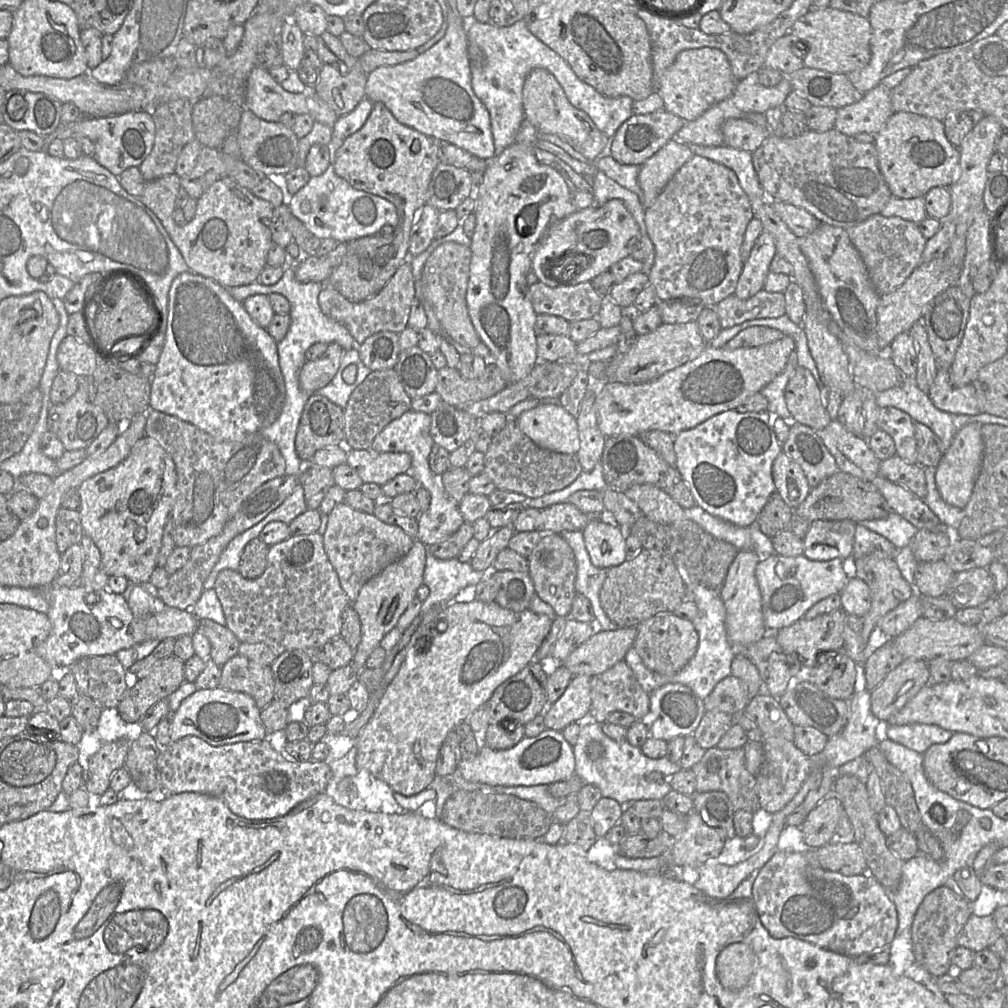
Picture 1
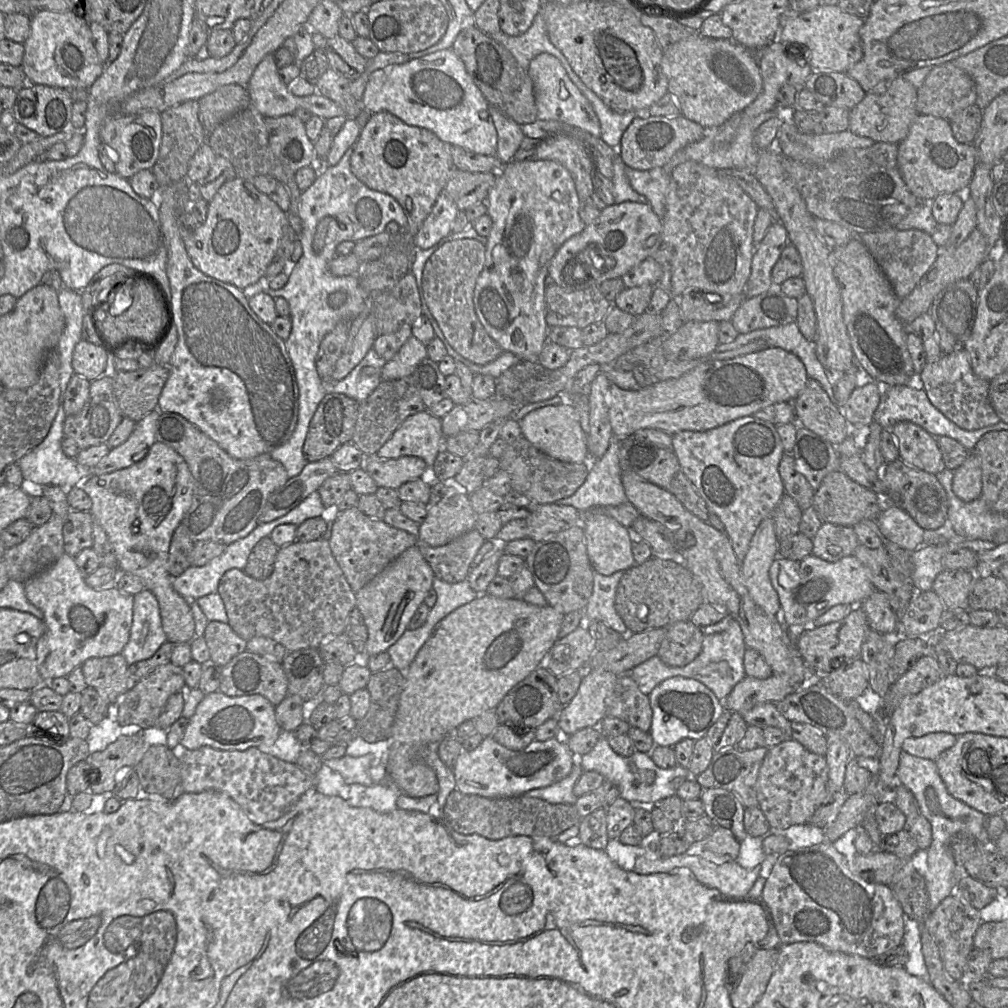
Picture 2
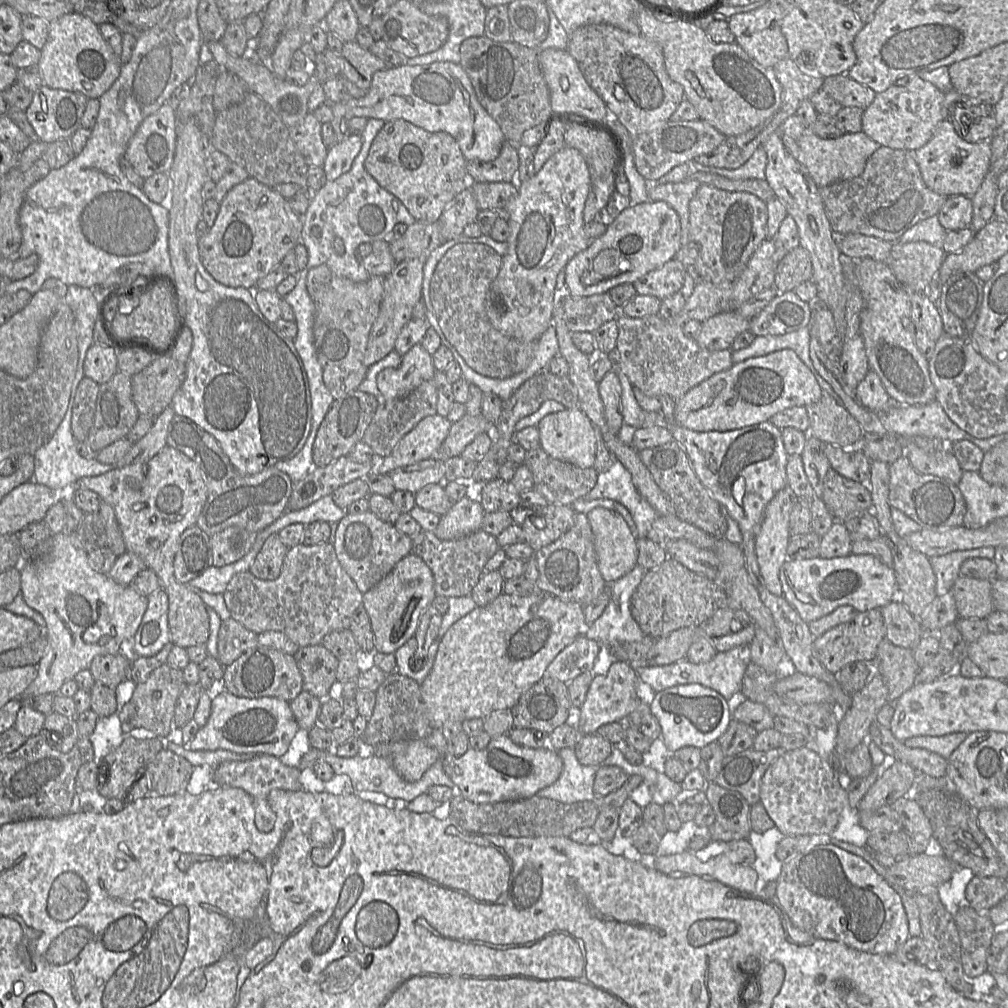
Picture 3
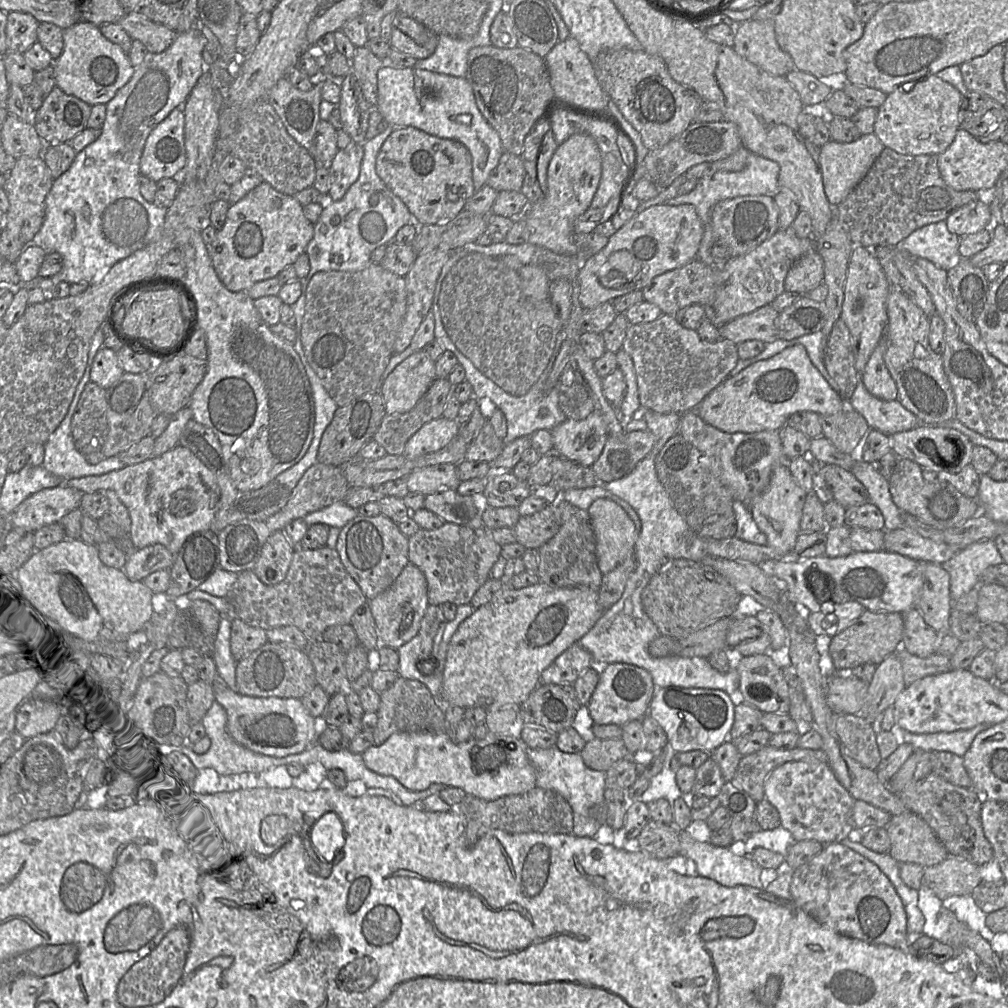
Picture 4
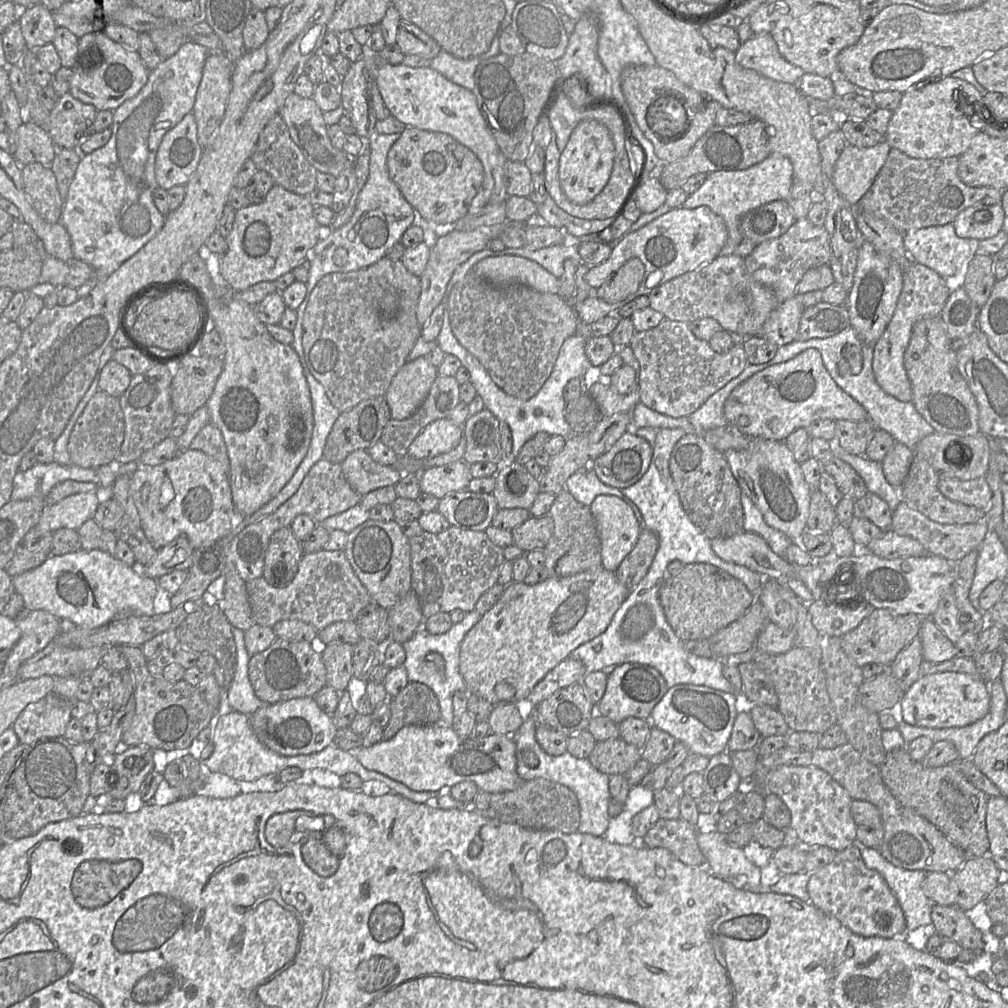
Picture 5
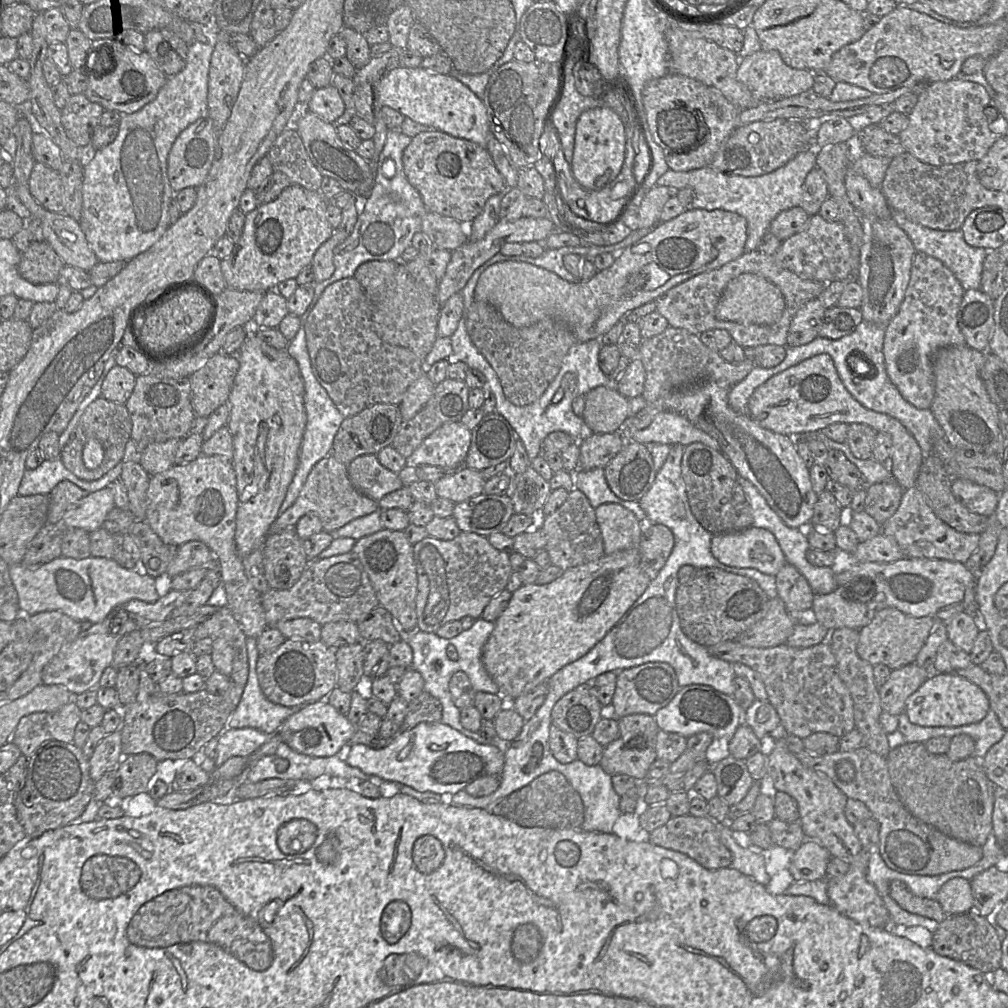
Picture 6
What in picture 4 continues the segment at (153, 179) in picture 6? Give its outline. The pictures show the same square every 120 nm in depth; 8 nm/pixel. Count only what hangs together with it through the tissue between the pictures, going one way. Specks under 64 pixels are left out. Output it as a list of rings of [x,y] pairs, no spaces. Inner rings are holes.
[[[198,26],[196,29],[179,33],[163,52],[156,54],[148,52],[143,62],[134,67],[130,80],[105,105],[106,118],[101,127],[101,135],[78,152],[68,170],[53,180],[45,199],[45,216],[42,226],[32,241],[27,244],[42,248],[46,254],[58,253],[62,258],[62,268],[51,277],[36,277],[22,283],[21,288],[36,289],[39,287],[41,278],[50,278],[56,284],[60,282],[96,284],[117,262],[160,238],[167,208],[148,202],[140,193],[140,159],[149,134],[175,108],[185,103],[198,79],[206,71],[202,58],[206,43],[207,40],[199,31]]]

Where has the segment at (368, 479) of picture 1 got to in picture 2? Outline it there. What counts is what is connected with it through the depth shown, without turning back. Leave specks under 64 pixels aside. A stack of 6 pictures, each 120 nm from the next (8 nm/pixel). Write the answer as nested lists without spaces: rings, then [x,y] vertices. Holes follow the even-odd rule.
[[[364,456],[360,468],[369,474],[378,487],[398,489],[406,482],[419,479],[428,466],[417,456],[396,459]]]

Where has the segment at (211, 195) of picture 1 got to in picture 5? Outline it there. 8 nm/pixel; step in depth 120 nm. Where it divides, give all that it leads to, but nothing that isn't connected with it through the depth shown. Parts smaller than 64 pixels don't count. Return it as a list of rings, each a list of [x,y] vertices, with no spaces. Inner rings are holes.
[[[275,184],[259,204],[249,204],[235,213],[232,230],[226,239],[226,249],[218,254],[219,273],[225,283],[234,291],[243,291],[259,282],[274,282],[280,276],[291,272],[304,259],[309,249],[321,238],[322,226],[313,214],[314,205],[307,196],[298,195]]]

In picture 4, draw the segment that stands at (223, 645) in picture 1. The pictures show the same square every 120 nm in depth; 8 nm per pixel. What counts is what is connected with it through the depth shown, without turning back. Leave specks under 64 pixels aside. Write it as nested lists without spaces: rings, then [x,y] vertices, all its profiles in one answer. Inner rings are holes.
[[[238,618],[231,620],[230,650],[233,658],[240,661],[265,645],[268,642],[266,631]]]

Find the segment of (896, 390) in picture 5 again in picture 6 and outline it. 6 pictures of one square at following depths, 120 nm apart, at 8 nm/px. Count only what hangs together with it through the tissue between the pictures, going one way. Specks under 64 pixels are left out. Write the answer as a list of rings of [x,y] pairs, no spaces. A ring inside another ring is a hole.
[[[922,252],[915,254],[904,299],[897,313],[885,326],[883,354],[890,381],[901,396],[918,409],[930,409],[934,399],[933,356],[935,352],[947,346],[966,345],[958,325],[958,312],[964,293],[963,286],[940,260]]]

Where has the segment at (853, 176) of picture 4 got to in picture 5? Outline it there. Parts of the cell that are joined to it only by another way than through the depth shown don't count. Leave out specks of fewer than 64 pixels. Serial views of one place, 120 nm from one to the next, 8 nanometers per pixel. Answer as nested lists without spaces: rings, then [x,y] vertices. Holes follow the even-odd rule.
[[[886,141],[867,148],[851,145],[844,148],[836,162],[832,180],[839,194],[851,205],[856,204],[870,189],[891,148]]]

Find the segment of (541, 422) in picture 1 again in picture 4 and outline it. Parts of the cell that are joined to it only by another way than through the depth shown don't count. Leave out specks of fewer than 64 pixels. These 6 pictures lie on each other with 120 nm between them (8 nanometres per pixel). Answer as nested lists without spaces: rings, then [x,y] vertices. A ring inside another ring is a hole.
[[[595,411],[583,420],[566,419],[551,434],[556,455],[586,467],[598,460],[610,436],[605,420]]]

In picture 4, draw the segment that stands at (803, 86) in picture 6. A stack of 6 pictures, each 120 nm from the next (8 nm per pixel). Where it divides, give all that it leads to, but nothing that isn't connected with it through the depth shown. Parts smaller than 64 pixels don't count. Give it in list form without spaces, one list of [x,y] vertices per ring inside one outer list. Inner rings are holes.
[[[750,19],[735,27],[734,50],[743,58],[774,76],[796,69],[791,56],[777,43],[774,22]]]

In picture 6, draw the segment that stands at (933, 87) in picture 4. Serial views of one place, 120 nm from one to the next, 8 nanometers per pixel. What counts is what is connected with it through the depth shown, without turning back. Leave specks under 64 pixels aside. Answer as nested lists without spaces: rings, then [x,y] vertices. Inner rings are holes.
[[[960,78],[937,81],[923,85],[917,96],[917,103],[908,115],[908,126],[898,134],[898,137],[906,152],[924,163],[943,166],[979,161],[1000,137],[990,128],[990,122],[985,113],[985,108],[994,107],[993,99],[980,84]]]

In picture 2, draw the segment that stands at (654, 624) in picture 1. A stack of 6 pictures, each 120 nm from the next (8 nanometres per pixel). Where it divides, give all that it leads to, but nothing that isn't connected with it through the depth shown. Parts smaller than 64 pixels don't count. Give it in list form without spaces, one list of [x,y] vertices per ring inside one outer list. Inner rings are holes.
[[[676,622],[666,628],[657,656],[668,666],[686,666],[700,654],[703,637],[691,622]]]

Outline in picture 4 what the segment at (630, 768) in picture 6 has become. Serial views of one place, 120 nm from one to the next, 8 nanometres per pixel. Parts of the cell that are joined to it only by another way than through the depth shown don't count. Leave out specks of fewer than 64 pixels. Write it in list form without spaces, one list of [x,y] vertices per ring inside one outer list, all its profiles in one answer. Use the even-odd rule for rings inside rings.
[[[599,739],[586,743],[580,755],[587,767],[606,772],[614,763],[626,758],[629,752],[622,739]]]

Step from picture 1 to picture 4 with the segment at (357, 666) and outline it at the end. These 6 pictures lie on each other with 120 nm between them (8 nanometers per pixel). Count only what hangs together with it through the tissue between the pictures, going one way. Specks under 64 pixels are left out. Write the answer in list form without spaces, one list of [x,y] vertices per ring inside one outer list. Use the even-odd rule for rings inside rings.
[[[409,562],[394,583],[369,600],[368,604],[377,626],[380,646],[398,649],[419,633],[422,619],[429,606],[425,575],[417,566]]]

